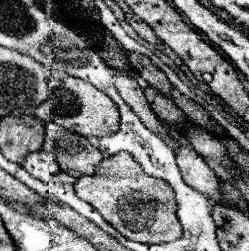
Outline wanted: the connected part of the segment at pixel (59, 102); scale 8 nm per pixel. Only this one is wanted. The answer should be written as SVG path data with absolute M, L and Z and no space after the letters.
M64 75L58 87L52 87L46 103L50 105L50 121L62 125L72 133L80 133L82 137L106 137L118 131L120 115L112 99L82 79Z

